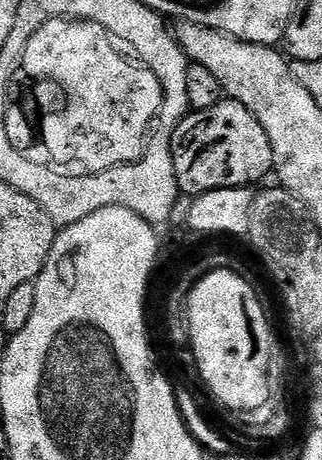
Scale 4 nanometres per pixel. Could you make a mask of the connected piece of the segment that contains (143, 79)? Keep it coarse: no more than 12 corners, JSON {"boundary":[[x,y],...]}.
{"boundary":[[54,20],[29,70],[70,107],[39,129],[59,160],[140,154],[162,102],[103,27]]}

